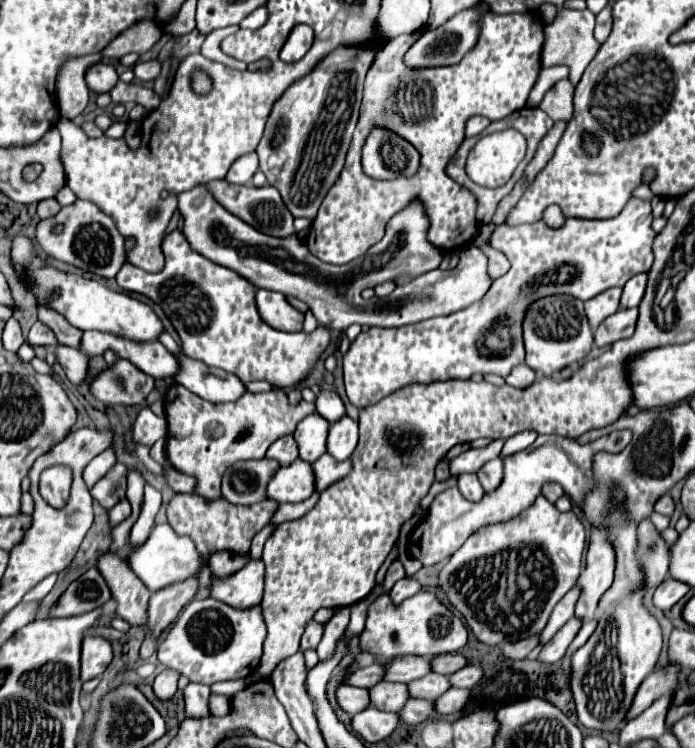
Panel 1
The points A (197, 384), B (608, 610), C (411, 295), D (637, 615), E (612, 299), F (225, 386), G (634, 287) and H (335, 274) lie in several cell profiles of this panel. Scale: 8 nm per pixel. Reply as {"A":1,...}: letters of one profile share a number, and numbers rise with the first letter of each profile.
{"A":1,"B":2,"C":3,"D":2,"E":4,"F":1,"G":5,"H":3}

